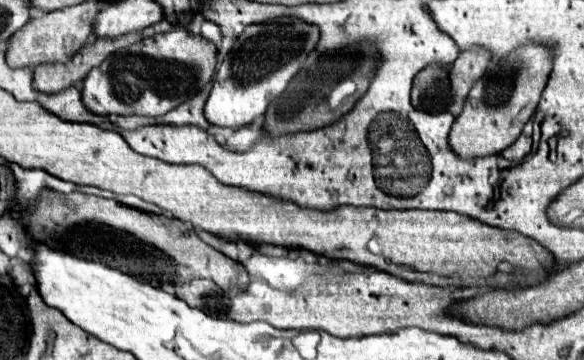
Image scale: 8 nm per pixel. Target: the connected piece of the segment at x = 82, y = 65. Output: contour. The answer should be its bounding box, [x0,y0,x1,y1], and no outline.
[33,30,143,92]

